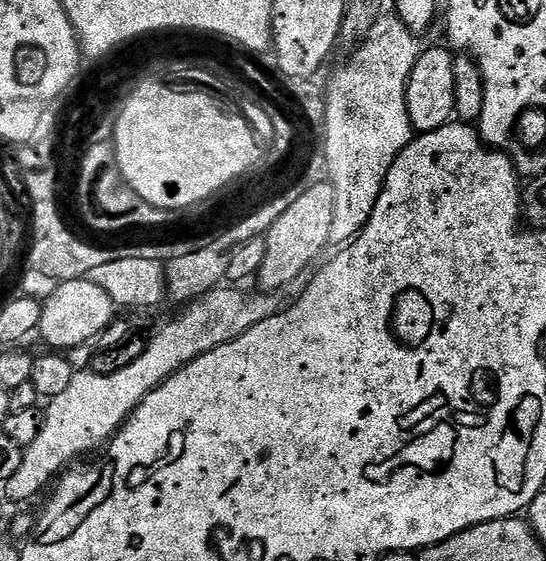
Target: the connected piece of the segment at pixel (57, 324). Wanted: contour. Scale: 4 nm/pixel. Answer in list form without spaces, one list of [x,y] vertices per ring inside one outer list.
[[[76,278],[72,282],[62,282],[56,291],[43,303],[40,311],[39,337],[44,337],[45,347],[56,352],[72,352],[75,346],[91,343],[117,317],[116,303],[88,278]]]

